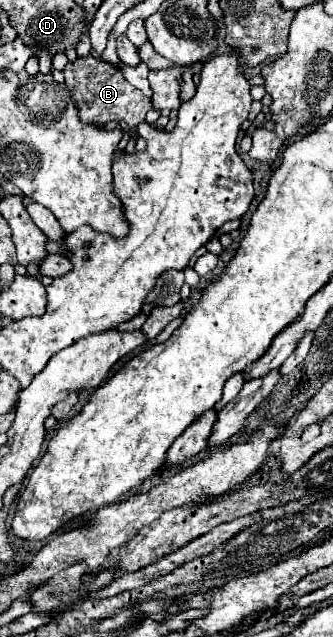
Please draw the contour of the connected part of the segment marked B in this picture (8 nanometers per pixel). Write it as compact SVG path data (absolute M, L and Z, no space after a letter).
M87 56L69 62L63 70L65 84L73 88L73 100L79 104L79 118L89 124L107 124L107 122L125 122L131 130L145 120L145 114L151 108L151 100L143 96L135 86L131 86L119 66L113 66L105 60Z

